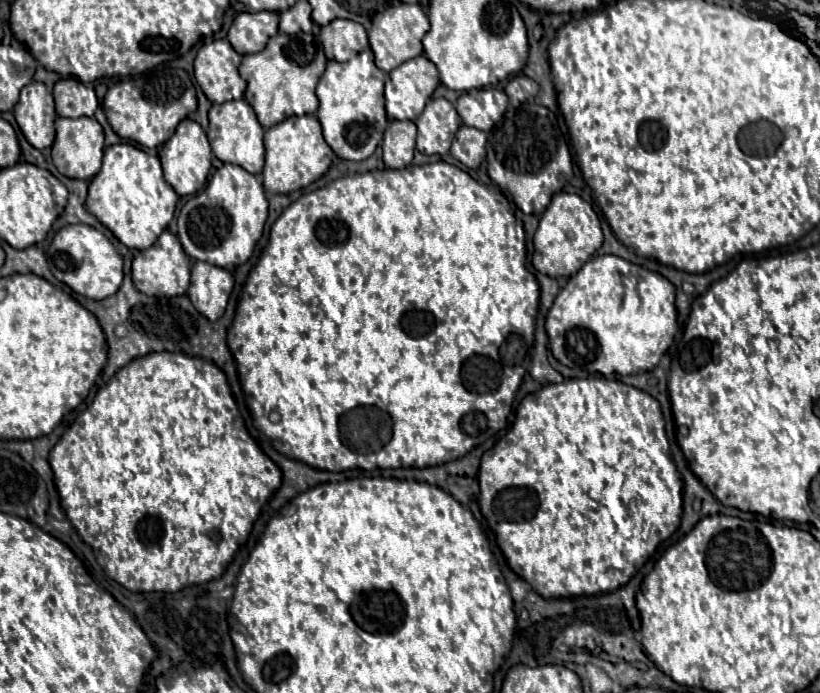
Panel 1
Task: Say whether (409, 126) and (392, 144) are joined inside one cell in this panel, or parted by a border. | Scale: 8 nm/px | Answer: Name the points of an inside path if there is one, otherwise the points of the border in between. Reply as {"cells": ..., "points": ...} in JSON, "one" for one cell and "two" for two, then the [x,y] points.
{"cells":"one","points":[[394,132]]}

